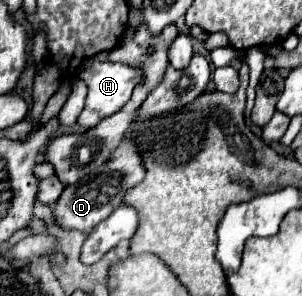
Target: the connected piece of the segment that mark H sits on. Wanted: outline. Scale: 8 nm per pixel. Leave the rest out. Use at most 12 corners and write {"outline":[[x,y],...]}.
{"outline":[[86,60],[82,128],[118,112],[142,84],[142,70]]}

